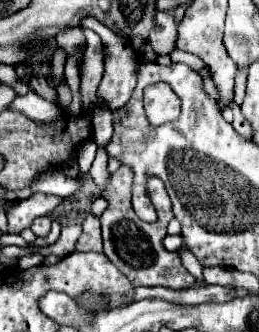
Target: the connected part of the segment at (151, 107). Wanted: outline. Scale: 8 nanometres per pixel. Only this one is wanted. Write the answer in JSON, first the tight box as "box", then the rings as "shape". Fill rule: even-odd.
{"box":[144,83,176,125],"shape":[[[154,83],[144,91],[144,109],[152,125],[162,125],[170,117],[170,105],[176,105],[176,93],[168,83]]]}

